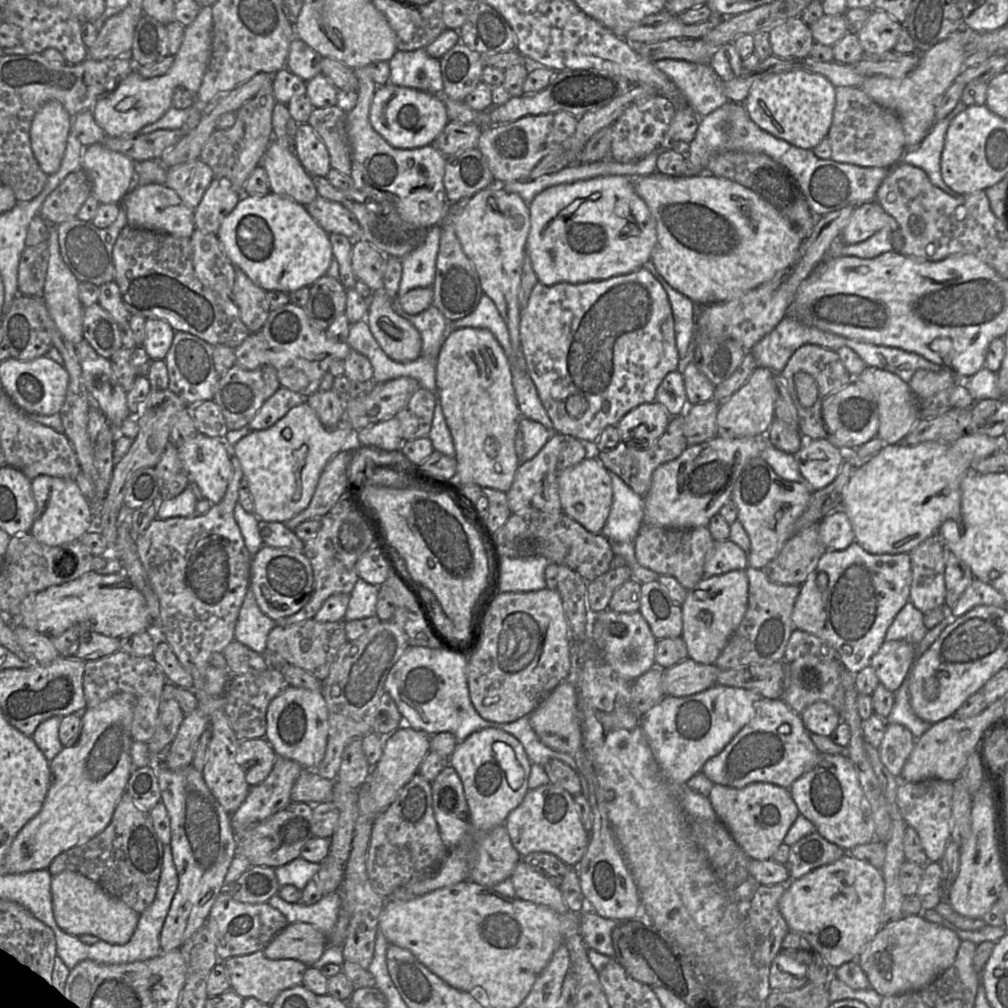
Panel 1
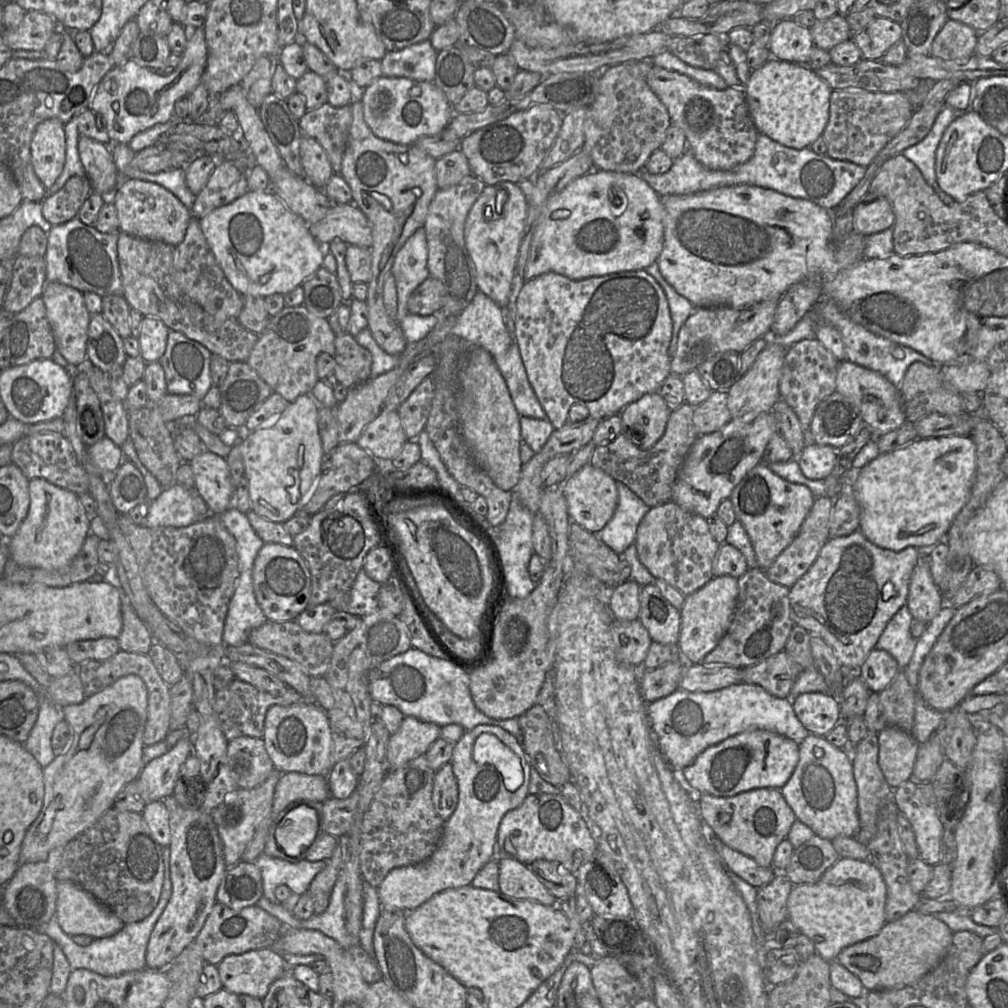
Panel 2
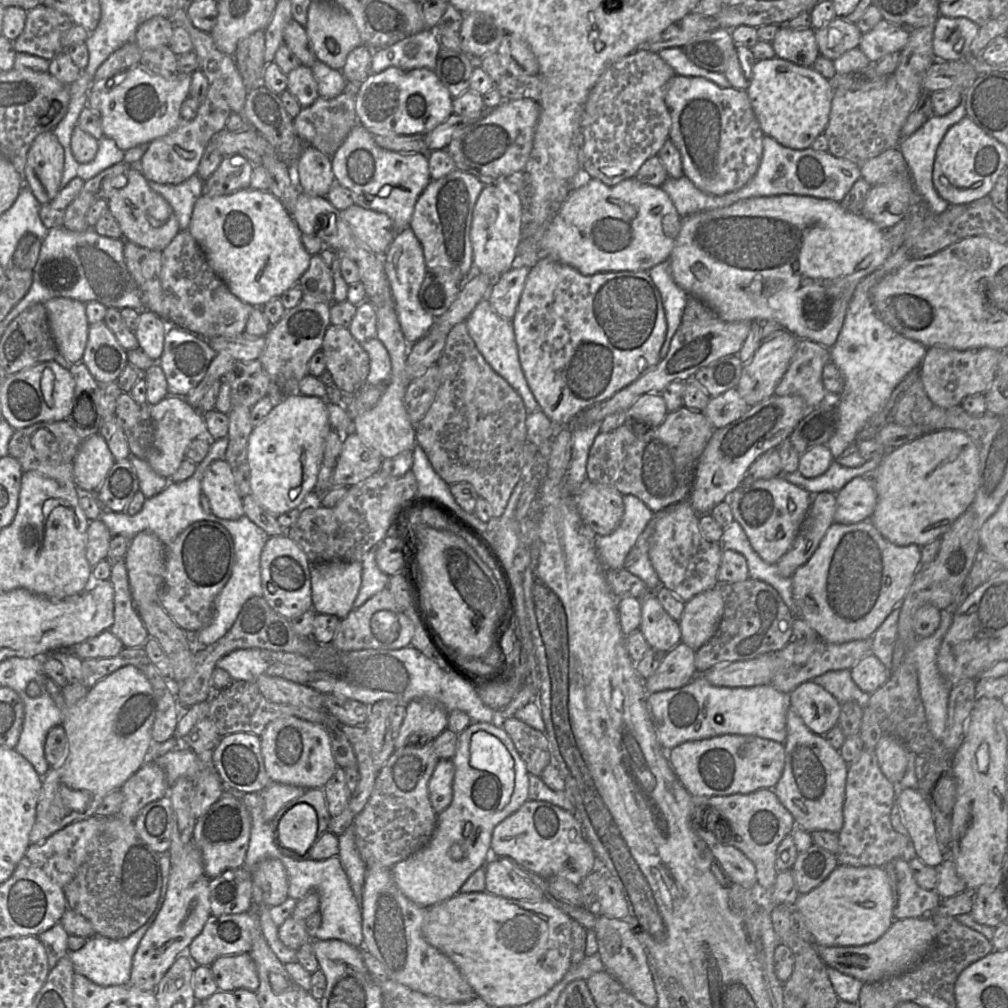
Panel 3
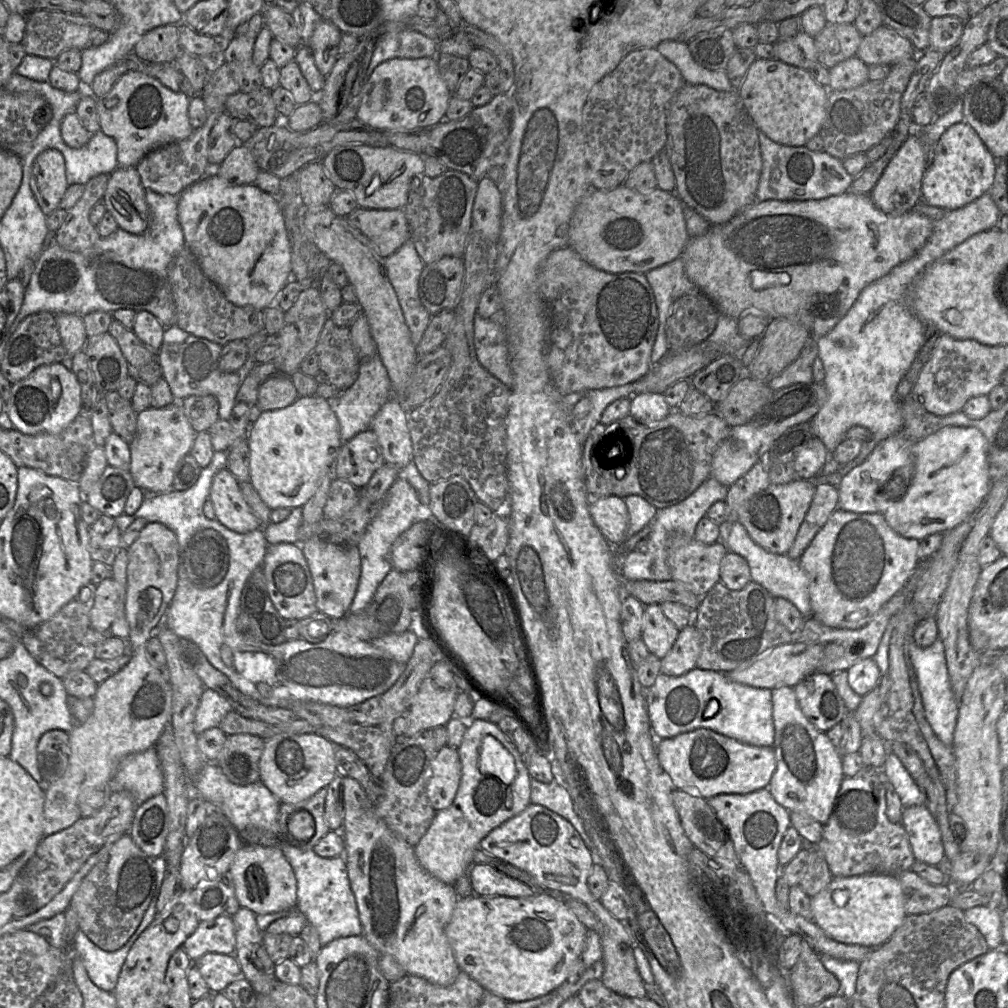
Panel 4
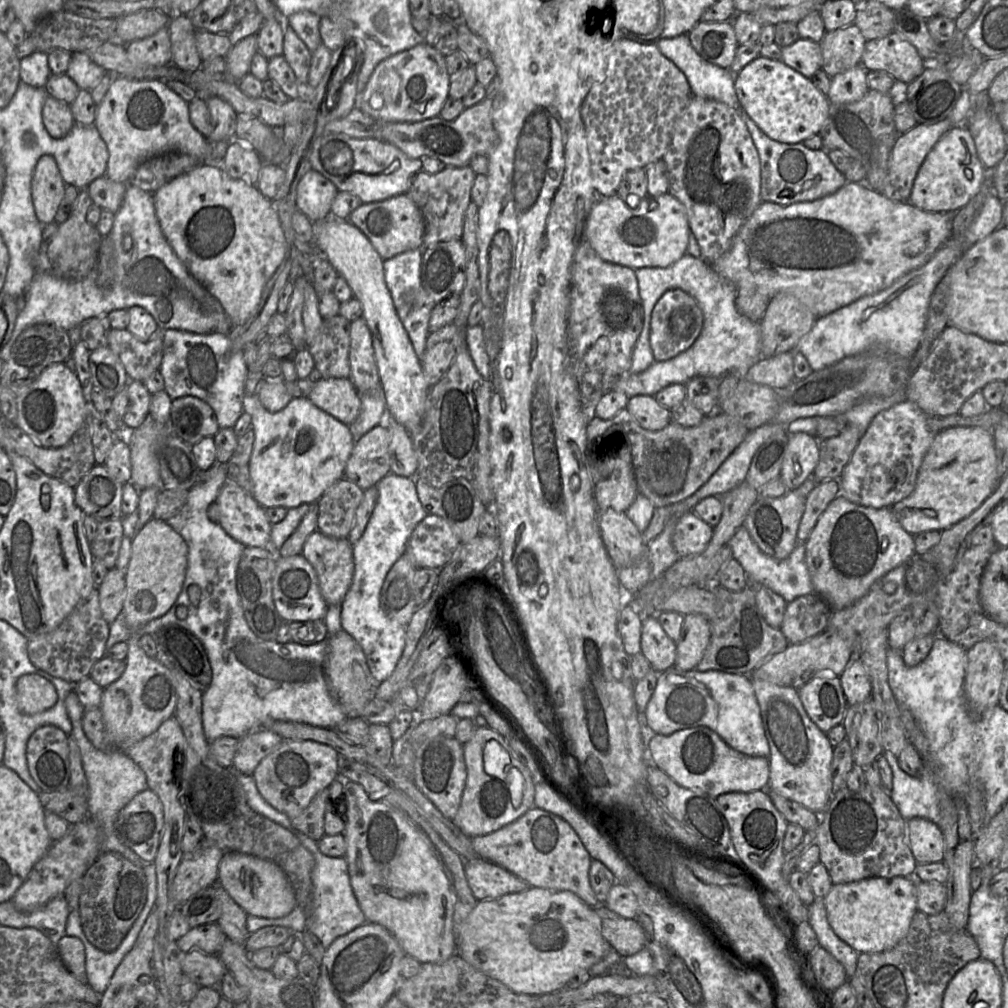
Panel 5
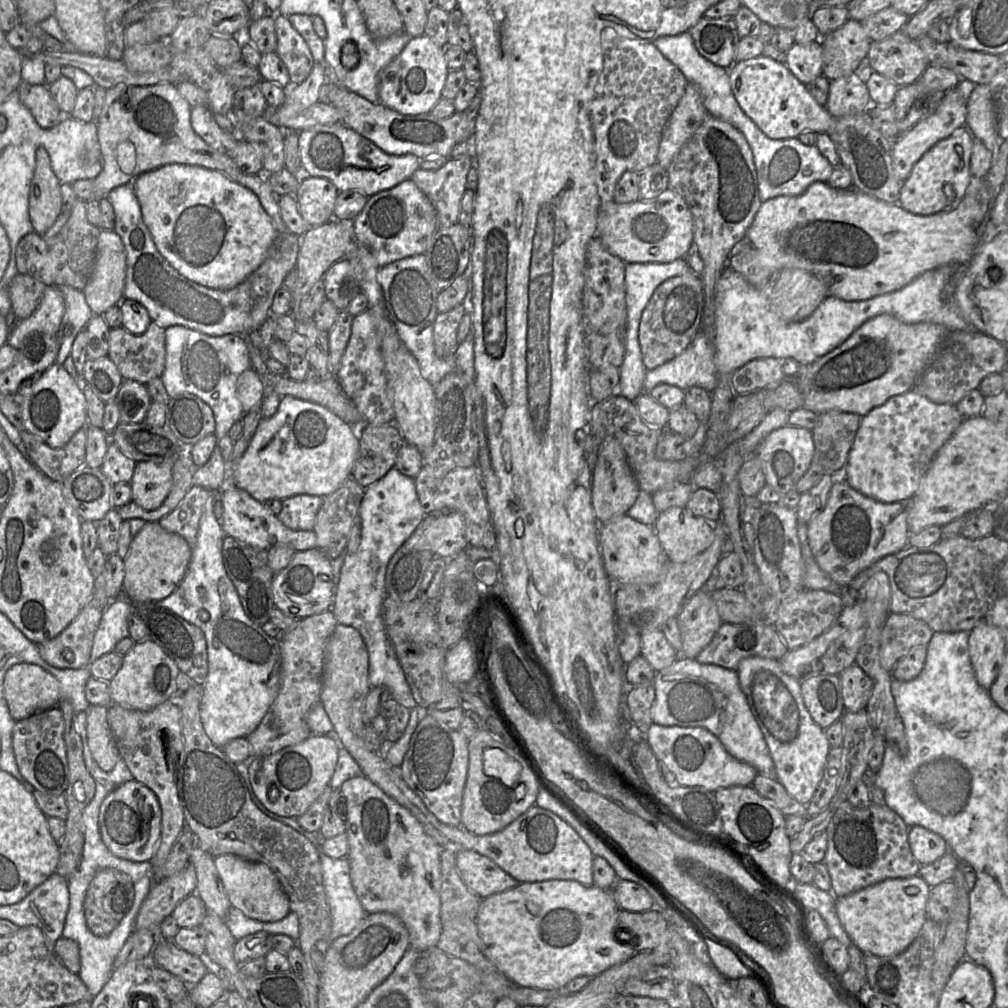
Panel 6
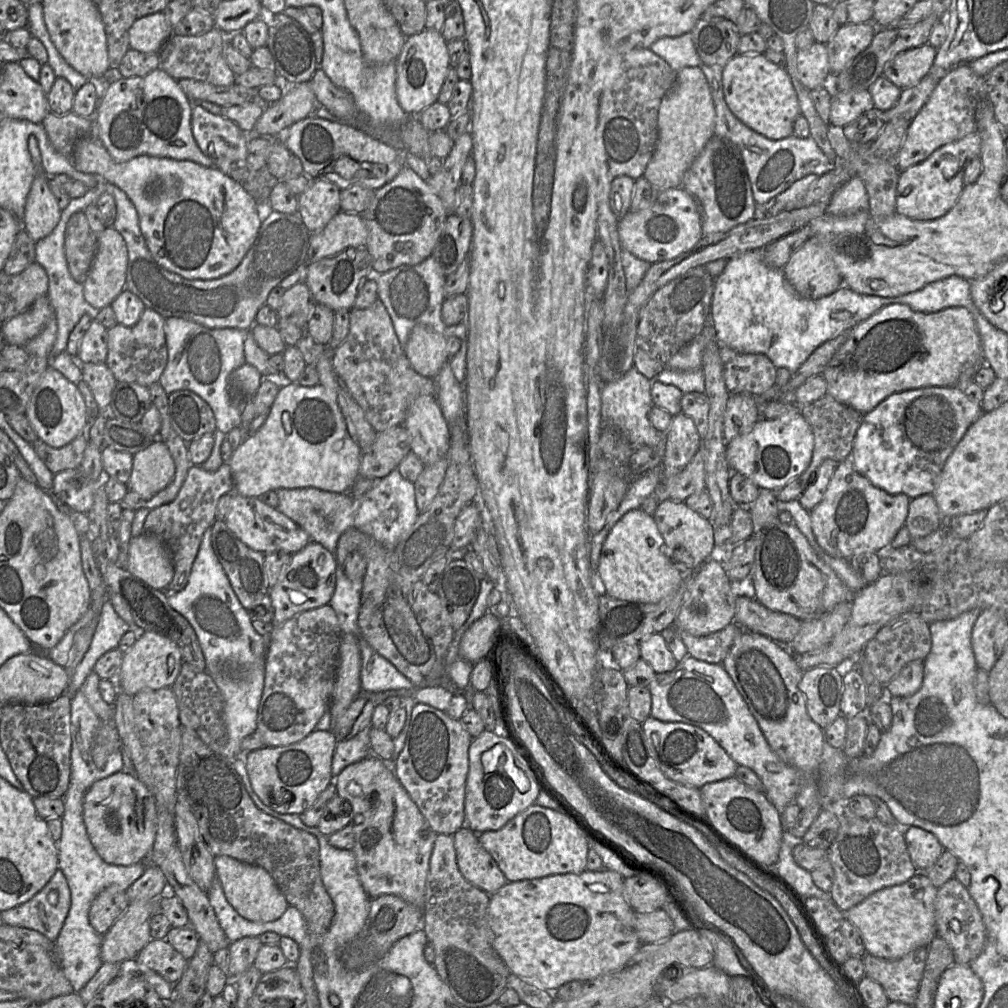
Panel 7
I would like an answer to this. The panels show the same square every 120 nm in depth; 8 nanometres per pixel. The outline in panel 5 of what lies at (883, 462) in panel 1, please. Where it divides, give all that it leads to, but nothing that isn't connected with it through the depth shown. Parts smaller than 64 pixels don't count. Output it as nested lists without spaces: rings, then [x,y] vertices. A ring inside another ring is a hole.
[[[977,426],[951,427],[935,435],[920,466],[914,491],[890,508],[901,526],[913,536],[926,531],[943,531],[980,507],[999,482],[993,434]]]

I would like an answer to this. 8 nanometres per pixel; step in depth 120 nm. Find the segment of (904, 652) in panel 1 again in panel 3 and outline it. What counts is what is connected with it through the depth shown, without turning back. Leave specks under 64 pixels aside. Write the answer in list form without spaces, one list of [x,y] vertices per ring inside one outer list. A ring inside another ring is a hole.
[[[869,653],[851,668],[851,676],[862,691],[872,694],[889,679],[890,671],[873,653]]]

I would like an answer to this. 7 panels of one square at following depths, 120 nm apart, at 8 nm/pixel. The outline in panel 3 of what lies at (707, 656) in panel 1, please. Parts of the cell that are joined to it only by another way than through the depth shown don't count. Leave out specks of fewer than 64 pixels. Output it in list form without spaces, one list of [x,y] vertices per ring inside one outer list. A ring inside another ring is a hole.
[[[718,582],[717,587],[702,592],[685,603],[684,611],[679,620],[680,629],[681,629],[681,642],[685,643],[687,646],[689,646],[692,650],[696,652],[715,634],[719,626],[719,623],[722,619],[723,612],[724,612],[724,598],[721,590],[719,589],[719,582]]]

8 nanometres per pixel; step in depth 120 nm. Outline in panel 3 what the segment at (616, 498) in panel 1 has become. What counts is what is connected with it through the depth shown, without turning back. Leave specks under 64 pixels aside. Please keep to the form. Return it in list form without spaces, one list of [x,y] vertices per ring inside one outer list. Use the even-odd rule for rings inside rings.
[[[623,495],[622,500],[624,513],[617,528],[609,535],[595,537],[595,547],[606,569],[624,568],[626,556],[655,515],[633,495]]]

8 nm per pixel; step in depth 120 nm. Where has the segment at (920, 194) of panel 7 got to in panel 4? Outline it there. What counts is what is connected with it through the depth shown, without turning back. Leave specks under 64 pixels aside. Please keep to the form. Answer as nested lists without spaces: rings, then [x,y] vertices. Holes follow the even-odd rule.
[[[962,121],[950,126],[940,137],[931,154],[922,184],[922,200],[945,210],[959,209],[991,189],[998,161],[976,131]]]

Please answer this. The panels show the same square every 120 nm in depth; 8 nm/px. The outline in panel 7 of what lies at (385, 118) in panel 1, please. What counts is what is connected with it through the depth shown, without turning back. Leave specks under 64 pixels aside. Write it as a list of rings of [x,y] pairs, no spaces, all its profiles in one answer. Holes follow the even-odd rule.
[[[425,28],[407,36],[396,59],[396,95],[400,107],[409,115],[418,115],[437,101],[449,68],[447,41],[441,31]]]

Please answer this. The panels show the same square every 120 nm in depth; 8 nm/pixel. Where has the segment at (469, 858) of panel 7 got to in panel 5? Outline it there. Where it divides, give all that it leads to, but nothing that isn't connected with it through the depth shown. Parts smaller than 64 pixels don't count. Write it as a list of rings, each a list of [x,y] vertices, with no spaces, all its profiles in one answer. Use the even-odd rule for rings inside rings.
[[[480,857],[465,860],[464,869],[468,884],[478,901],[493,900],[530,887],[502,866]]]

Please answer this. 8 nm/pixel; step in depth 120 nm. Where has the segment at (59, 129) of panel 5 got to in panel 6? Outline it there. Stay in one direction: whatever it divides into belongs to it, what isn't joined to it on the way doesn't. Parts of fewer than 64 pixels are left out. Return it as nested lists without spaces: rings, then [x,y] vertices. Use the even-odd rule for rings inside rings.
[[[21,81],[16,91],[41,128],[49,129],[62,121],[63,114],[47,85],[31,85]]]

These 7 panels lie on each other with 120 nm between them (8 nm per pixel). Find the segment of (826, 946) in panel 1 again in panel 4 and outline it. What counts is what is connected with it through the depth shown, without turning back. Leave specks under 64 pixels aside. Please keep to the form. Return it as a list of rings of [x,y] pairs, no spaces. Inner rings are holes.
[[[884,874],[832,877],[825,888],[811,897],[811,908],[813,921],[832,939],[869,948],[889,940],[907,916],[898,877]]]

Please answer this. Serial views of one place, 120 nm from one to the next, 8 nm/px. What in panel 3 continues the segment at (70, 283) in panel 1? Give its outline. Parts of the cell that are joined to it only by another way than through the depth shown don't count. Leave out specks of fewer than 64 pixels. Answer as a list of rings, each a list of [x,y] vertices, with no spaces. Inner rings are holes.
[[[56,297],[45,302],[44,306],[59,353],[71,364],[81,362],[90,327],[85,303]]]

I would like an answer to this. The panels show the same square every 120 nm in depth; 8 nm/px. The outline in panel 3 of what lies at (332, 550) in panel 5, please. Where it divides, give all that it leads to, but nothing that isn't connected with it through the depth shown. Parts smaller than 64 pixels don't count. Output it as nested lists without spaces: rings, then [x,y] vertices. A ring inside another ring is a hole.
[[[330,561],[310,563],[312,609],[345,618],[352,610],[362,581],[362,563]]]

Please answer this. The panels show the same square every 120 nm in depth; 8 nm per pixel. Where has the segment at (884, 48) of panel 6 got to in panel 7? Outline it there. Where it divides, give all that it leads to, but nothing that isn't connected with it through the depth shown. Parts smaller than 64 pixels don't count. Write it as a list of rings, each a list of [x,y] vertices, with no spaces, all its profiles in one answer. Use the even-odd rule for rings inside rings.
[[[929,43],[901,52],[885,65],[883,76],[901,90],[915,86],[930,73],[936,53]]]

